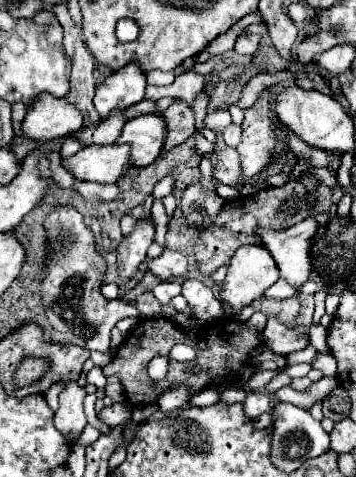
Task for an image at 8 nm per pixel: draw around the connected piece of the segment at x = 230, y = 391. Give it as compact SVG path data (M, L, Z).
M226 388L226 390L220 392L220 400L228 402L228 404L232 404L232 402L244 402L246 396L248 394L244 390L236 390L236 388Z

